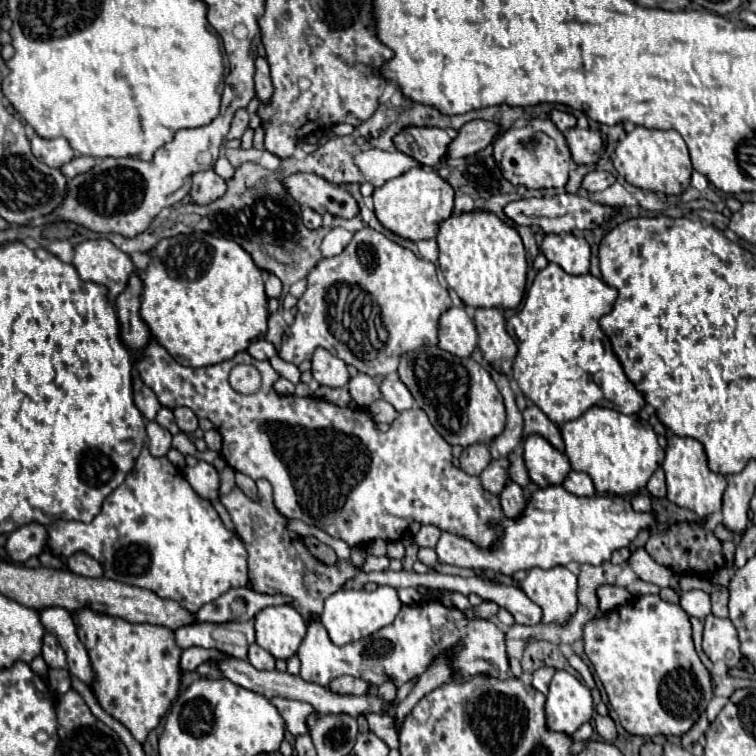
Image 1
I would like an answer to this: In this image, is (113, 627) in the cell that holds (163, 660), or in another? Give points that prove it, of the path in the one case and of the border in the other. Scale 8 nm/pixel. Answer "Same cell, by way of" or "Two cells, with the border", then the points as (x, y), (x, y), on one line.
Same cell, by way of (153, 650)

